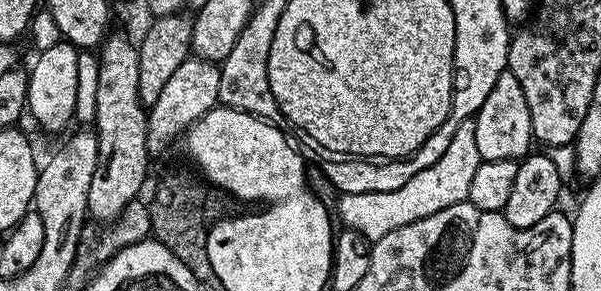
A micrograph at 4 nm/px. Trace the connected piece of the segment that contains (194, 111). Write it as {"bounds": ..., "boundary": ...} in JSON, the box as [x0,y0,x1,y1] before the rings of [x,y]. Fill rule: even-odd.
{"bounds":[147,56,220,152],"boundary":[[[196,56],[186,58],[183,64],[179,64],[179,68],[175,68],[175,73],[171,75],[171,80],[167,80],[159,100],[155,100],[155,104],[147,110],[150,151],[157,152],[160,146],[167,145],[172,138],[180,139],[189,127],[194,126],[208,110],[218,105],[220,75],[218,63]]]}

